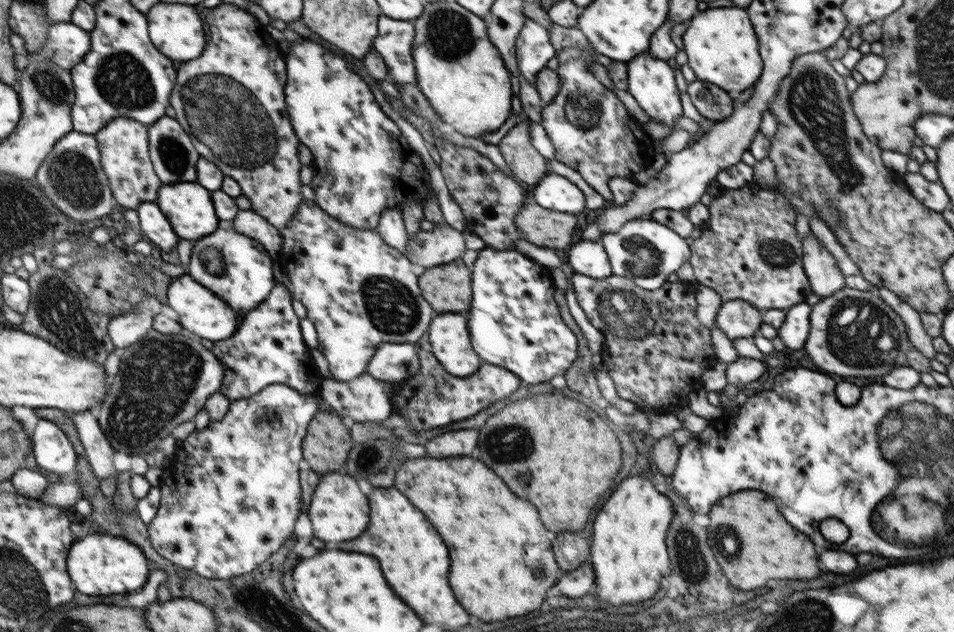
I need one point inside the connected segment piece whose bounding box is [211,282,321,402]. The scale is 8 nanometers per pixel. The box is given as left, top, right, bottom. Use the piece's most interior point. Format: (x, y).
(267, 349)

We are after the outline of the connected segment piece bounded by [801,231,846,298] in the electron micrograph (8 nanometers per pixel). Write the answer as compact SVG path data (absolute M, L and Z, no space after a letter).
M812 231L802 239L801 246L803 268L814 294L824 298L846 286L845 276L840 271L836 258Z

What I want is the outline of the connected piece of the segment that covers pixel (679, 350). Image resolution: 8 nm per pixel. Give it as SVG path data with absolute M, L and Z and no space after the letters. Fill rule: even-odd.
M574 273L571 279L578 304L584 310L592 325L605 336L605 346L601 352L604 362L603 370L606 370L610 378L614 381L616 392L622 399L622 403L632 401L637 406L637 412L647 412L648 414L674 412L676 408L686 407L688 396L703 388L702 374L714 364L716 359L716 354L714 354L714 350L712 350L711 329L702 326L698 318L696 318L696 308L698 306L696 302L696 288L698 284L690 281L672 283L666 281L659 289L650 291L636 286L634 281L623 276L610 276L610 278L604 278L604 280L594 280L594 278L590 278L590 276ZM660 324L662 324L662 334L656 334L656 326L660 326Z

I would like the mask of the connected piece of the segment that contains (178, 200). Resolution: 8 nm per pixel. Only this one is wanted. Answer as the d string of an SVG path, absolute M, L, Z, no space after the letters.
M178 182L176 184L163 184L156 203L169 217L173 230L182 240L196 241L206 234L213 233L218 228L220 218L214 206L212 192L201 186L198 182Z

